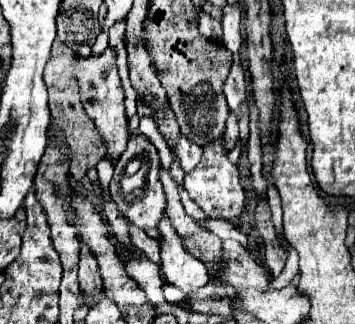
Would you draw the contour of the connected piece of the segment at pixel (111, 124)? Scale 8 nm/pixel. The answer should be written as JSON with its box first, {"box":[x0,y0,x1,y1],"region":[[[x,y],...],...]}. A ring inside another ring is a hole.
{"box":[76,50,128,162],"region":[[[104,50],[100,56],[88,56],[76,58],[76,80],[80,86],[80,98],[84,104],[84,110],[88,112],[88,116],[94,120],[98,132],[104,136],[106,144],[108,144],[108,160],[114,162],[120,158],[120,154],[126,150],[128,144],[128,120],[126,120],[126,112],[124,112],[124,90],[120,84],[120,76],[118,76],[118,68],[116,68],[116,54],[114,50]]]}

